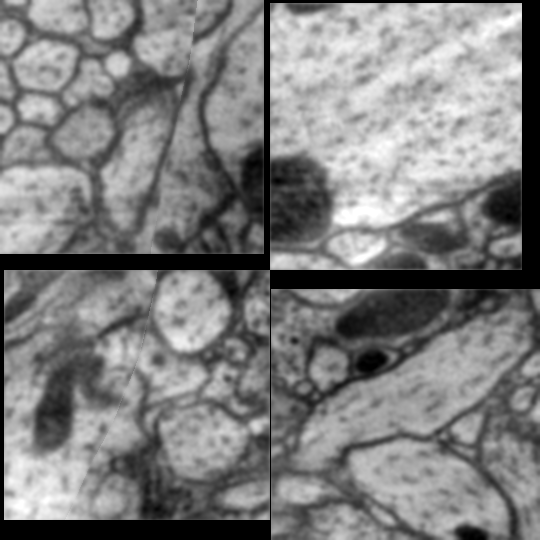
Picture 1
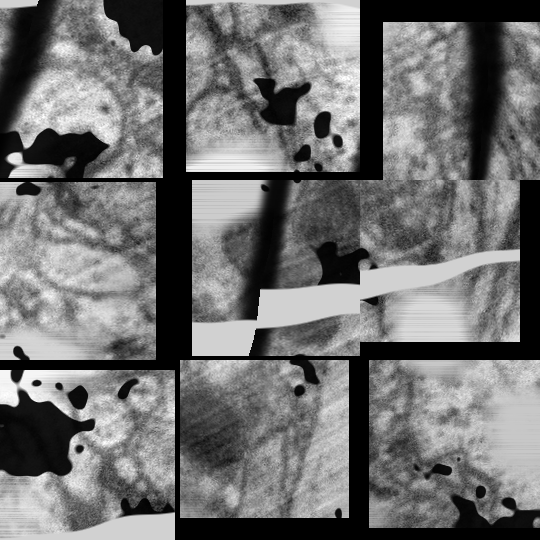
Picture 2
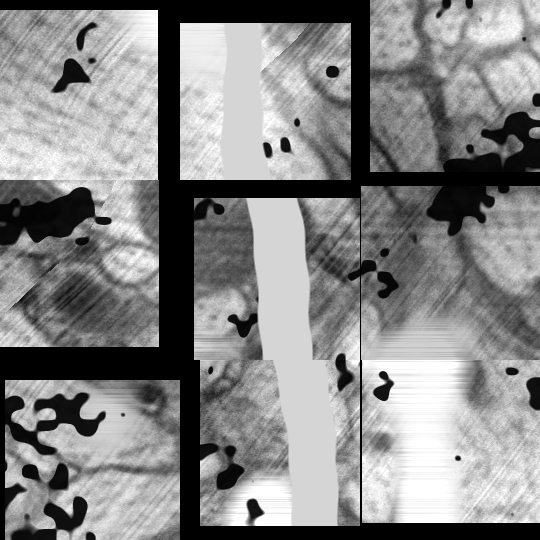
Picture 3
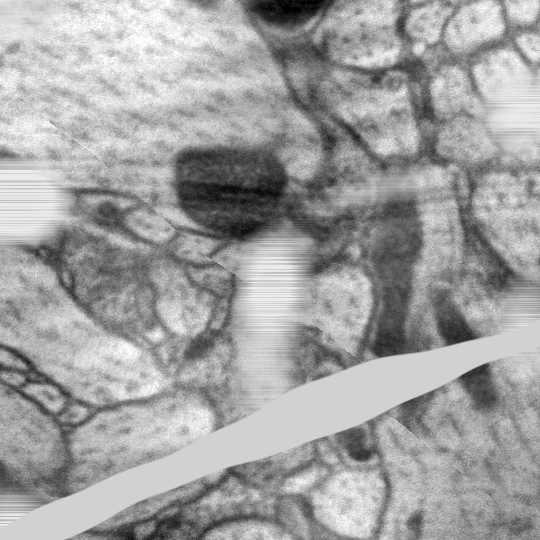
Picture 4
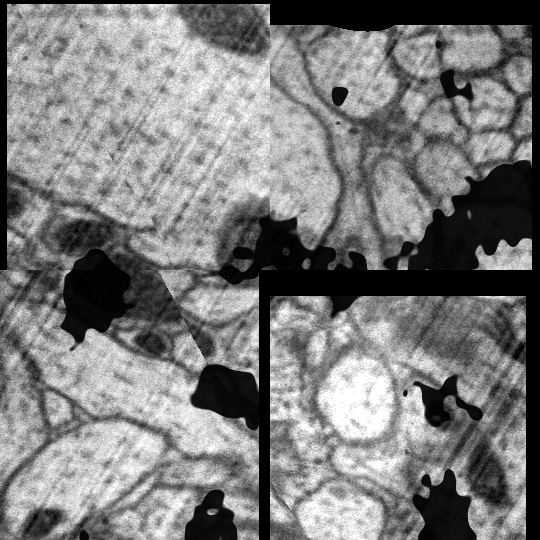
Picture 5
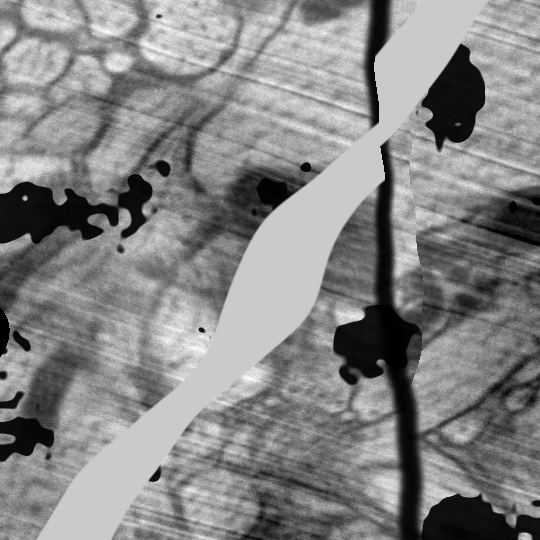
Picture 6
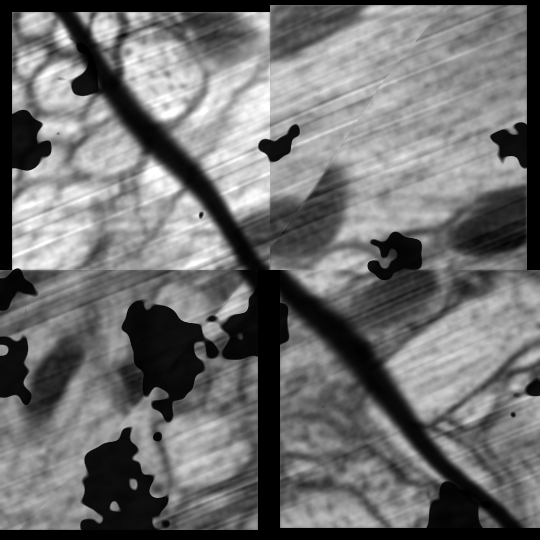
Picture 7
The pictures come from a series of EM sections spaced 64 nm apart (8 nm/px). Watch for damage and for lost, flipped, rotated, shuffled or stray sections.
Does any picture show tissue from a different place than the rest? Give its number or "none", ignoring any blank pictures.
2

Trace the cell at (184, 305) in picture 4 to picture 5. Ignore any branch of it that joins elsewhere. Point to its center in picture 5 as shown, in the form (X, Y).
(190, 349)

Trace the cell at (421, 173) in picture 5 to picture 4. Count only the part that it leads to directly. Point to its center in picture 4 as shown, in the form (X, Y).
(460, 139)

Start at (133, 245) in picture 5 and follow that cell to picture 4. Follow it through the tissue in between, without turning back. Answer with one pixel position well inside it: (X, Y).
(155, 224)

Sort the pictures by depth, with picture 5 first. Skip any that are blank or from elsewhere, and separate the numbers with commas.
5, 1, 6, 7, 3, 4

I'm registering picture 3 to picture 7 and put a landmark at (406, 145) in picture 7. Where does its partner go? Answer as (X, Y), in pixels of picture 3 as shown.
(103, 145)

